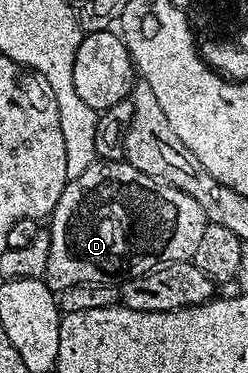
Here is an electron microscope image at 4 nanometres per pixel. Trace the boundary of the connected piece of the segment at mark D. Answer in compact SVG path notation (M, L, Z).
M96 160L91 163L89 168L85 168L85 172L81 172L81 176L70 179L67 187L61 192L61 200L57 200L55 211L49 215L50 222L49 264L47 265L45 281L48 288L56 292L65 288L73 288L77 284L89 284L90 282L111 284L116 280L141 277L143 274L156 270L169 262L190 262L194 259L197 252L197 244L201 240L201 232L205 232L208 223L205 212L201 212L201 204L197 204L197 200L193 200L193 196L189 196L185 192L181 192L177 188L170 186L167 182L157 180L153 176L145 176L145 172L137 172L137 168L133 168L125 160Z

